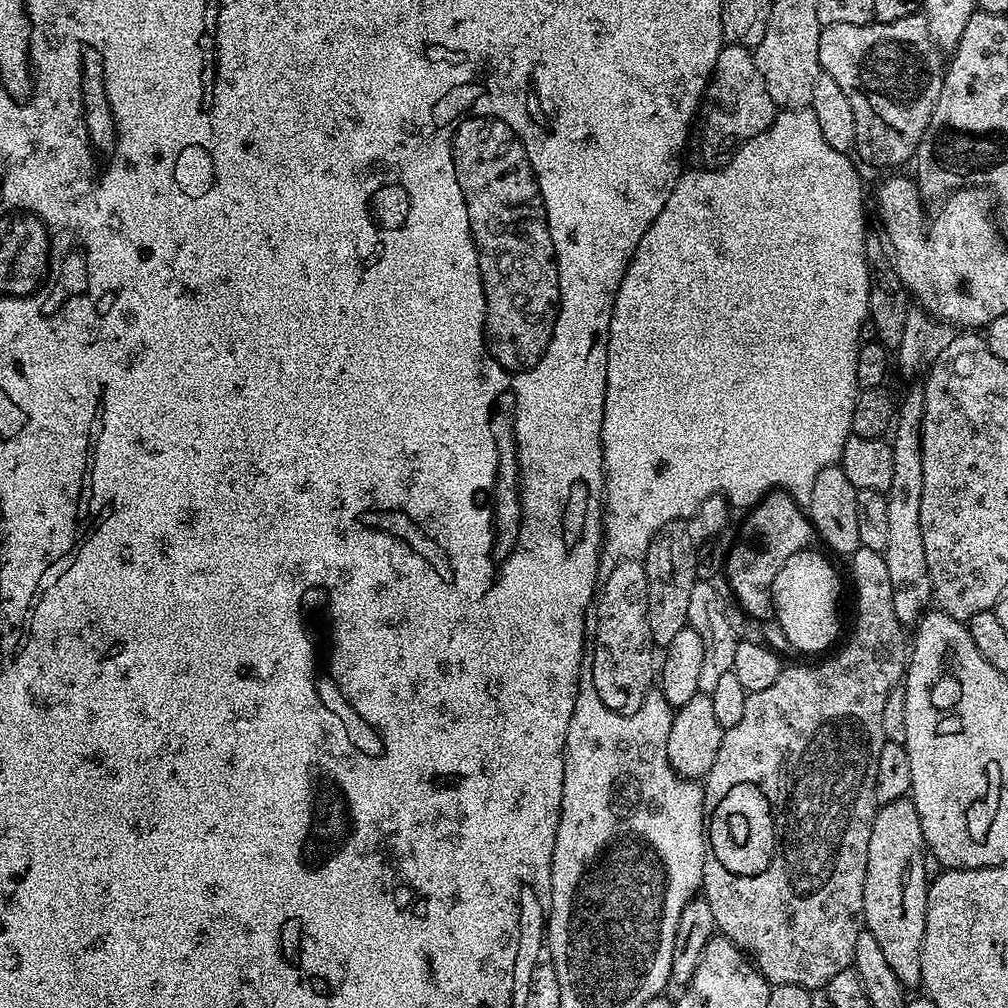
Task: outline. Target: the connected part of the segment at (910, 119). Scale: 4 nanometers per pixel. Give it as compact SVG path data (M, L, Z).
M917 14L907 16L906 18L898 18L898 22L886 22L881 24L873 22L863 24L862 26L846 26L845 24L826 24L821 27L820 37L818 38L818 58L820 59L820 67L823 75L834 78L834 82L838 82L838 86L842 86L842 90L846 93L846 98L850 102L850 107L854 109L854 122L856 123L856 146L855 155L865 160L868 164L873 164L876 168L892 168L888 170L896 170L899 164L904 164L913 159L916 155L916 147L920 145L920 139L924 136L926 126L932 117L934 106L940 97L940 91L944 85L944 74L946 71L945 61L936 60L932 64L932 73L927 76L924 73L924 55L928 51L933 51L934 45L930 34L928 33L928 24L924 21L923 15Z

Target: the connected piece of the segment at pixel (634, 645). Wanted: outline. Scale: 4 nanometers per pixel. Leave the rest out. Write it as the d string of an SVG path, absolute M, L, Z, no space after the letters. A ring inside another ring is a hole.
M623 560L599 577L596 593L592 596L592 605L588 607L584 627L583 668L588 672L588 680L594 685L594 691L598 693L602 706L614 710L614 714L629 716L638 711L648 693L653 691L654 681L658 676L658 656L657 653L656 656L652 653L654 645L648 617L649 595L643 563L639 560Z

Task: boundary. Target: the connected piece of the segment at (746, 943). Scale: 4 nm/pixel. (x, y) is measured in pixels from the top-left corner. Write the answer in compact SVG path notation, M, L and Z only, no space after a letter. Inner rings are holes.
M860 547L850 557L850 564L852 564L852 584L856 587L856 629L853 630L852 637L848 641L846 641L847 639L843 641L843 644L845 643L844 649L837 656L829 655L824 658L829 658L829 660L824 660L821 664L792 664L789 668L788 665L781 667L778 678L774 678L774 683L766 686L766 690L748 693L742 719L738 721L738 726L730 726L724 729L724 737L717 754L718 764L722 760L730 760L730 758L732 760L744 760L746 756L782 754L779 775L776 775L775 788L772 788L774 794L770 794L770 790L766 793L766 798L770 798L770 814L774 814L774 830L776 831L776 853L770 862L770 866L766 866L766 870L762 870L753 876L739 876L730 870L726 870L726 866L722 866L722 862L718 862L718 857L715 856L715 847L711 843L707 845L702 862L702 874L704 875L702 898L710 906L710 914L714 914L714 922L719 935L731 940L741 952L747 954L752 963L755 964L756 969L764 975L764 979L772 986L789 984L790 986L802 986L809 990L823 989L830 982L830 978L834 978L834 974L842 974L842 970L853 967L854 946L858 946L858 938L862 931L864 883L866 882L866 862L870 850L870 830L878 807L874 794L874 782L878 774L878 754L882 754L882 746L885 741L884 731L882 730L882 710L886 707L886 698L890 694L890 690L897 688L901 681L905 679L906 665L910 659L910 644L907 639L904 641L905 625L900 623L898 614L894 614L894 594L890 586L890 570L886 570L884 553ZM784 702L788 702L786 706L790 708L792 714L794 712L806 714L806 722L810 726L804 726L804 728L806 730L810 728L810 732L812 732L810 736L808 736L808 732L788 732L788 724L784 724ZM804 736L808 736L808 740L804 742L798 756L796 756L796 752L784 752L784 740L804 740ZM788 756L796 756L796 760L794 760L790 772L782 774L784 764L788 764ZM780 878L796 878L798 888L792 892L792 896L788 896L788 902L780 902ZM830 904L836 904L834 912L830 912L830 908L826 908Z

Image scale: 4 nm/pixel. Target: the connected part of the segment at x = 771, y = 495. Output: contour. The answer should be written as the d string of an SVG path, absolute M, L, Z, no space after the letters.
M773 490L761 496L748 514L736 540L734 536L731 541L723 575L729 588L732 589L739 611L745 617L753 621L754 619L771 621L774 616L772 610L774 578L778 578L778 570L786 566L786 558L790 558L790 554L803 552L811 545L808 543L814 540L814 529L805 509L796 503L790 493L783 490Z

